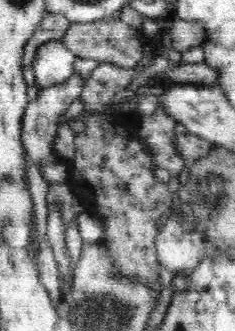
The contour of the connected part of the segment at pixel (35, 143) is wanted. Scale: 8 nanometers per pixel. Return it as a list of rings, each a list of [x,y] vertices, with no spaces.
[[[75,73],[64,83],[40,88],[37,92],[37,97],[27,105],[23,120],[21,121],[21,140],[23,140],[26,155],[29,155],[29,159],[35,165],[59,160],[55,156],[53,148],[55,139],[57,139],[59,120],[67,112],[69,105],[79,100],[83,86],[85,84],[83,84],[82,78]]]

